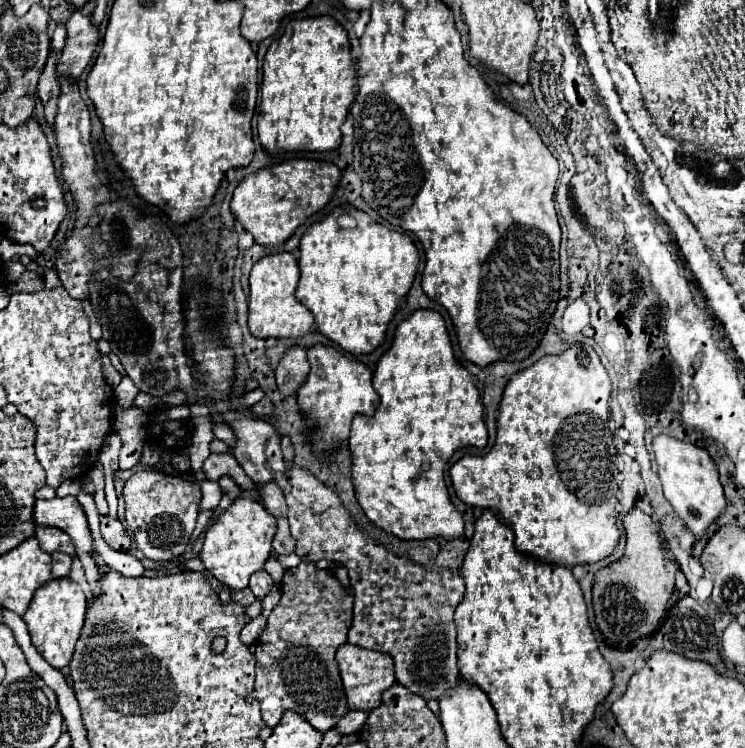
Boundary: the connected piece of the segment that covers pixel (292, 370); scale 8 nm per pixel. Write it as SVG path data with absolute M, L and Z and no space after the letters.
M302 346L288 348L276 368L276 382L282 394L290 396L298 392L298 386L304 382L310 366L306 360L306 350Z

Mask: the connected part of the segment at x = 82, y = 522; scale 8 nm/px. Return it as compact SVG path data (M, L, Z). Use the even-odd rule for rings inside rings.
M76 496L38 500L36 508L34 508L34 520L36 520L36 524L56 526L72 538L72 542L76 546L76 554L86 570L86 580L92 588L92 594L94 594L94 598L100 598L102 570L96 564L98 554L94 550L94 538L92 538L84 508L76 500Z

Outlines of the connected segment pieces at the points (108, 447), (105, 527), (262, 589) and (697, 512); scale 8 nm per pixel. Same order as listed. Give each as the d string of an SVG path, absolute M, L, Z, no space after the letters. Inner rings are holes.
M116 432L106 434L104 444L102 444L102 450L100 450L100 454L98 454L98 460L100 460L102 466L104 466L106 478L108 478L110 472L114 472L114 470L118 468L118 454L120 454L120 448L122 448L120 436L118 436Z
M100 516L100 530L102 530L102 538L108 542L110 548L114 548L114 550L128 550L130 548L132 538L118 518Z
M258 570L254 576L250 576L248 586L250 586L250 590L254 592L256 598L264 598L272 588L272 578L270 578L270 574L266 570Z
M664 434L654 438L652 448L654 448L658 476L662 480L666 500L672 504L674 512L694 534L694 538L700 540L704 532L710 528L710 524L714 524L722 514L722 510L726 508L726 496L718 480L718 468L714 460L704 448L698 448L690 442L682 442Z

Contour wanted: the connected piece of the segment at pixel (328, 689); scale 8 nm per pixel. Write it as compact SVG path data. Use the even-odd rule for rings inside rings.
M304 562L298 564L296 568L284 570L282 598L268 616L268 622L260 632L260 640L254 652L256 656L254 698L258 698L260 702L266 726L274 728L284 710L294 710L302 714L316 730L328 732L330 728L336 726L340 716L348 712L334 652L340 644L346 642L350 622L352 590L344 590L334 574L318 570L314 564ZM294 648L298 648L298 656L302 660L300 658L296 658L296 662L288 660Z

